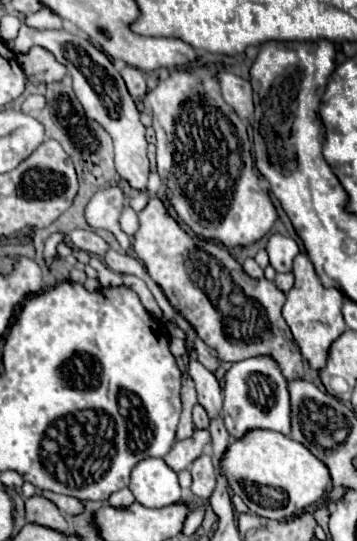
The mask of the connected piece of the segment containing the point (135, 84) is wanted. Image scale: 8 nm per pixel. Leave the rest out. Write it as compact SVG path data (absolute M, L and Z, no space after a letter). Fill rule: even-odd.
M124 66L124 68L120 70L120 74L122 74L122 78L124 78L124 82L126 82L126 88L128 88L128 92L130 92L130 96L132 96L134 100L140 100L140 98L146 96L148 88L146 88L144 72L140 72L140 70L132 68L132 66Z

